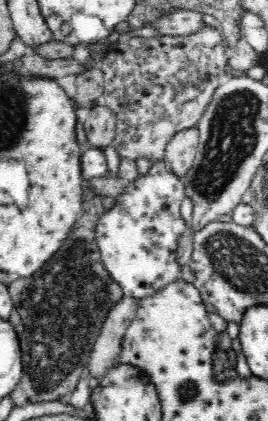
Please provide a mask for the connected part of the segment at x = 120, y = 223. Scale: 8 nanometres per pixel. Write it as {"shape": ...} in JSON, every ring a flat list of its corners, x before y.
{"shape":[[162,161,151,164,145,175,139,174,136,179,127,182,125,193,114,200,114,205,97,223,96,243,101,261,109,275,121,286,125,296,140,300,153,295,173,281,181,279,181,265,177,261,177,246,180,236,187,229,185,219,181,217,179,208,184,197,184,184,181,178,173,175]]}

